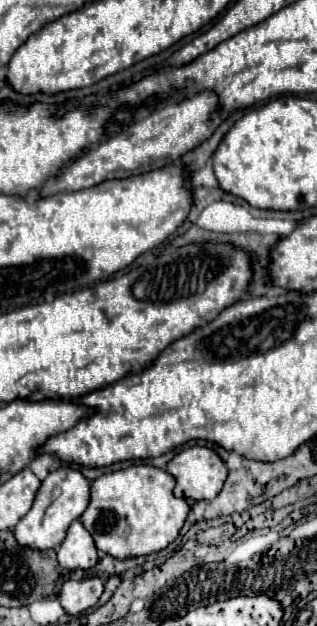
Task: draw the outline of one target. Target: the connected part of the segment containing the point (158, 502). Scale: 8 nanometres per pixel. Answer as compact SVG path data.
M134 464L126 470L102 474L90 486L90 504L80 522L90 530L98 550L114 558L160 552L178 536L190 510L186 500L174 498L172 488L174 478L148 464Z

